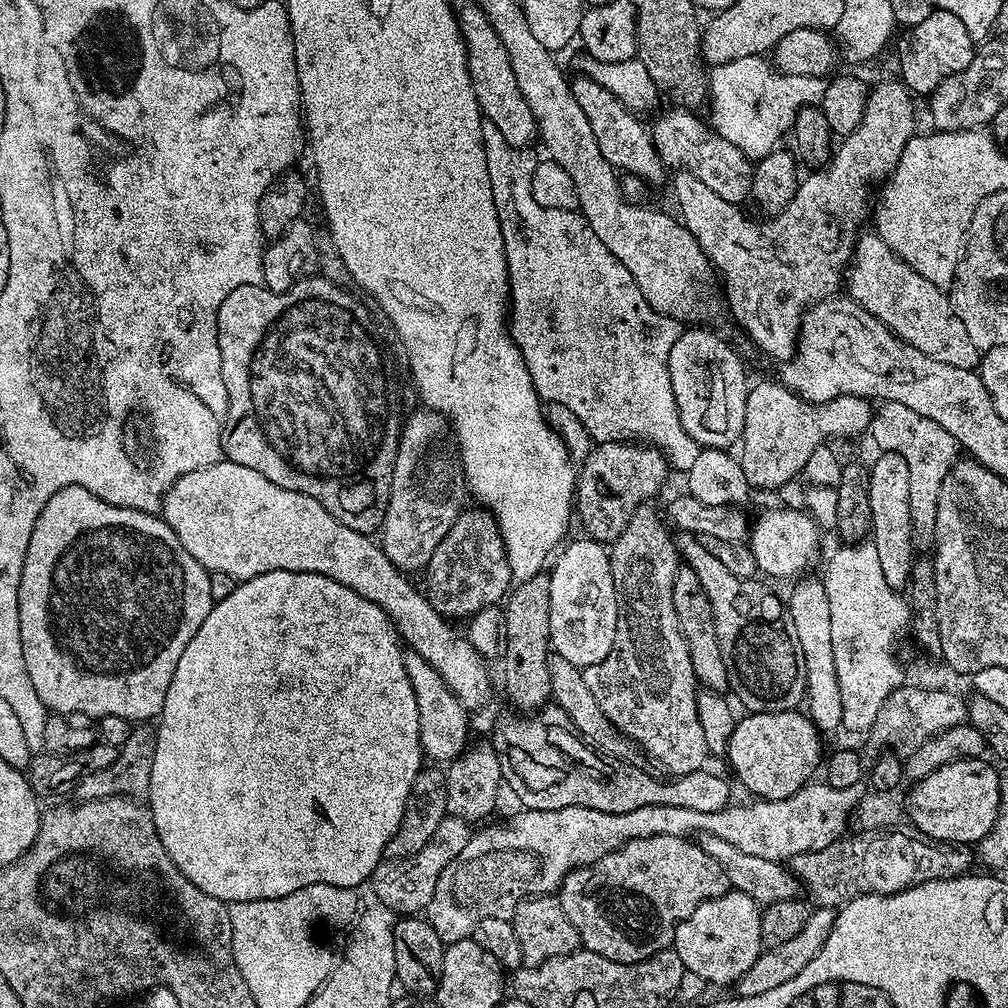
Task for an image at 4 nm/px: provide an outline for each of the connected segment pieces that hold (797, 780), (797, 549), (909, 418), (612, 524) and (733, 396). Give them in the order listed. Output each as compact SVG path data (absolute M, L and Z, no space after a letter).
M803 711L748 712L737 719L734 734L730 734L726 761L753 797L761 801L790 798L813 779L812 771L821 767L820 739L820 729Z
M776 506L774 510L768 510L761 514L760 518L753 521L750 528L748 545L755 556L757 569L763 573L776 578L791 578L803 575L818 556L818 535L820 530L817 528L815 520L802 510L789 510L783 506Z
M884 402L875 409L870 427L871 434L880 452L897 452L902 454L902 458L906 458L906 467L910 470L912 531L931 537L936 531L938 490L942 490L942 482L948 477L948 471L958 459L955 438L946 430L942 430L938 422L922 418L922 414L914 414L910 406L902 406L898 402Z
M605 440L597 443L579 465L576 474L576 494L574 497L574 512L578 524L585 528L587 539L611 546L622 534L630 522L631 516L641 502L648 502L651 496L660 492L660 472L669 471L668 457L655 446L644 442L629 442L626 440Z
M702 329L681 331L670 350L670 382L683 429L702 448L729 449L741 441L745 428L749 382L735 350L720 337Z

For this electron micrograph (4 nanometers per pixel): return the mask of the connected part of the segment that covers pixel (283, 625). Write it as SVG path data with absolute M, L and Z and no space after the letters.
M290 570L258 574L237 583L230 598L213 603L210 614L206 614L206 622L198 626L198 634L194 634L186 650L182 650L174 678L170 678L170 690L166 690L164 709L158 717L154 766L146 793L166 854L170 854L174 866L178 866L198 890L206 890L206 894L234 905L282 898L315 884L345 888L371 881L373 870L385 859L386 842L390 842L400 828L410 798L410 786L414 786L414 778L418 778L426 760L420 745L418 698L414 698L414 686L410 686L406 674L404 653L392 619L377 604L350 590L350 586L342 586L342 582L322 574Z

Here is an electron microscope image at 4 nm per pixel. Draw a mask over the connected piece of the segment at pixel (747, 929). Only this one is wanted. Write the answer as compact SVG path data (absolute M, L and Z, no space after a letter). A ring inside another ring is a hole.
M729 890L713 900L702 902L690 918L686 918L676 927L674 947L678 958L682 958L685 969L698 974L709 985L735 985L736 980L754 962L762 951L762 926L760 914L762 908L754 902L752 896L744 892Z

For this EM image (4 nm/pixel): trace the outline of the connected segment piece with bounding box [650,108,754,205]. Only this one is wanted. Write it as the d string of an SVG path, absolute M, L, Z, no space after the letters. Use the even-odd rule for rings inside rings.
M681 108L670 110L672 111L662 115L655 124L653 122L650 130L656 152L665 167L674 166L673 169L678 170L685 166L720 198L725 198L734 205L743 203L742 200L749 197L752 189L753 161L732 142L726 141L719 133L710 131L707 123L703 123L693 111Z

